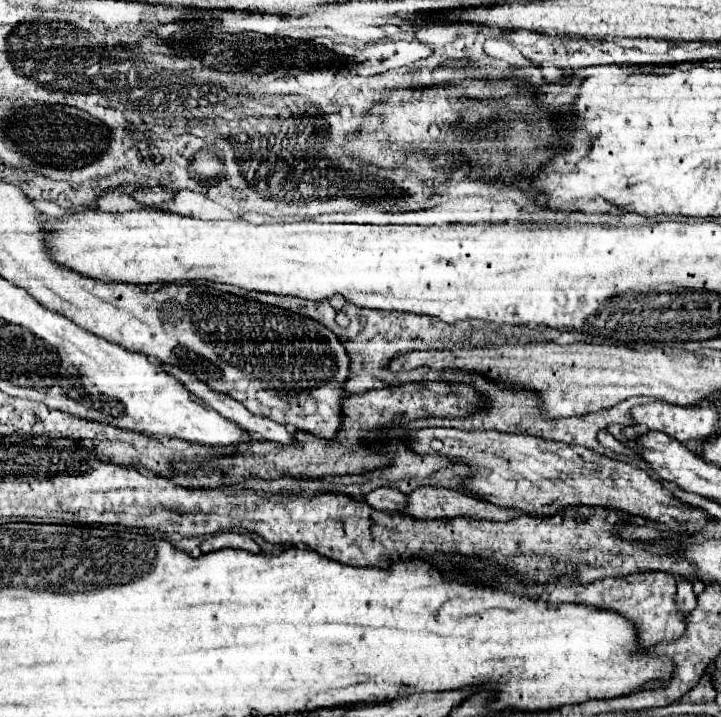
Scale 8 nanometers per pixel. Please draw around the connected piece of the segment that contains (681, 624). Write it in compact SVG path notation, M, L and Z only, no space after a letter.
M639 572L621 578L603 578L591 584L575 584L571 578L561 578L549 592L549 604L587 604L599 610L611 610L623 614L627 620L635 622L639 652L661 644L675 642L685 632L685 616L677 612L675 600L675 578L665 572Z

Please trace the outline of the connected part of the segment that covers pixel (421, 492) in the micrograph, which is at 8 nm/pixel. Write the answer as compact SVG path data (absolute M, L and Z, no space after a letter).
M417 488L407 496L405 510L401 514L409 514L413 518L453 518L467 516L477 520L495 520L509 522L515 516L515 510L499 508L485 500L477 500L459 490L447 488Z

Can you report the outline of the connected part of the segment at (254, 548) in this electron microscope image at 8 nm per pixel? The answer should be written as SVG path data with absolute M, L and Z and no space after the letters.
M219 532L215 536L209 536L203 544L201 544L201 552L209 554L215 550L223 550L223 548L241 548L253 554L259 554L261 548L247 536L247 534L235 534L235 532Z

